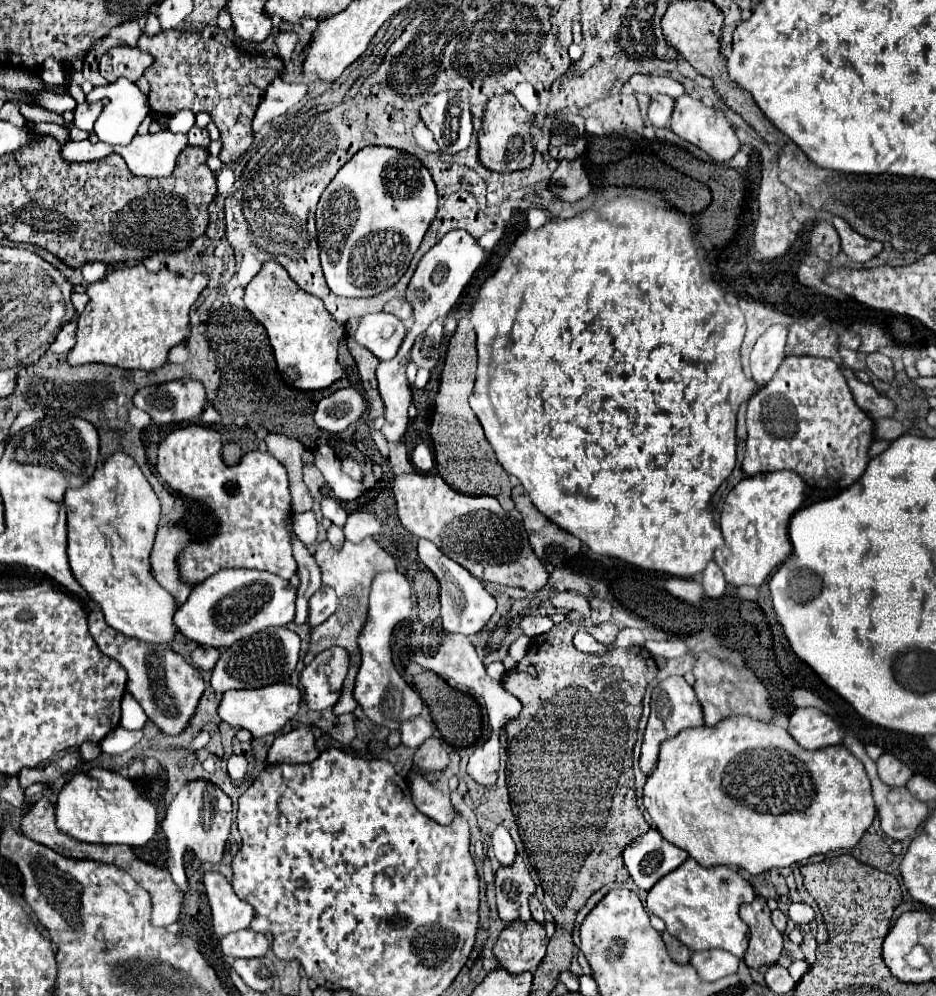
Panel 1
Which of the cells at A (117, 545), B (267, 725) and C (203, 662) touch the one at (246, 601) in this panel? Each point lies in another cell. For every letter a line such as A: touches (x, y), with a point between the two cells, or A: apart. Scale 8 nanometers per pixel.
A: touches (174, 621)
B: apart
C: touches (211, 646)

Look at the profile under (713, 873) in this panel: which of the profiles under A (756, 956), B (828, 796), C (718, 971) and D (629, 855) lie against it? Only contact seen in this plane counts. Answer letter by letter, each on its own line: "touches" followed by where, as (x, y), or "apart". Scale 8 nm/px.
A: touches (745, 923)
B: touches (711, 866)
C: touches (719, 949)
D: touches (668, 873)

